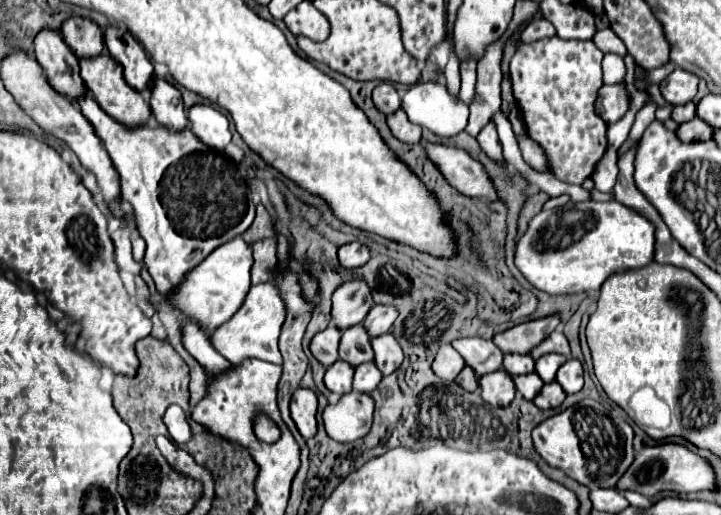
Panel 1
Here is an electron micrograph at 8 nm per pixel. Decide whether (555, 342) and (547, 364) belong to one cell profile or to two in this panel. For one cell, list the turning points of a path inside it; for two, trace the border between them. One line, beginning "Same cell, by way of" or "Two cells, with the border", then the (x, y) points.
Two cells, with the border (535, 360), (540, 359), (542, 355), (548, 353), (559, 353), (560, 355), (565, 355), (567, 358)

